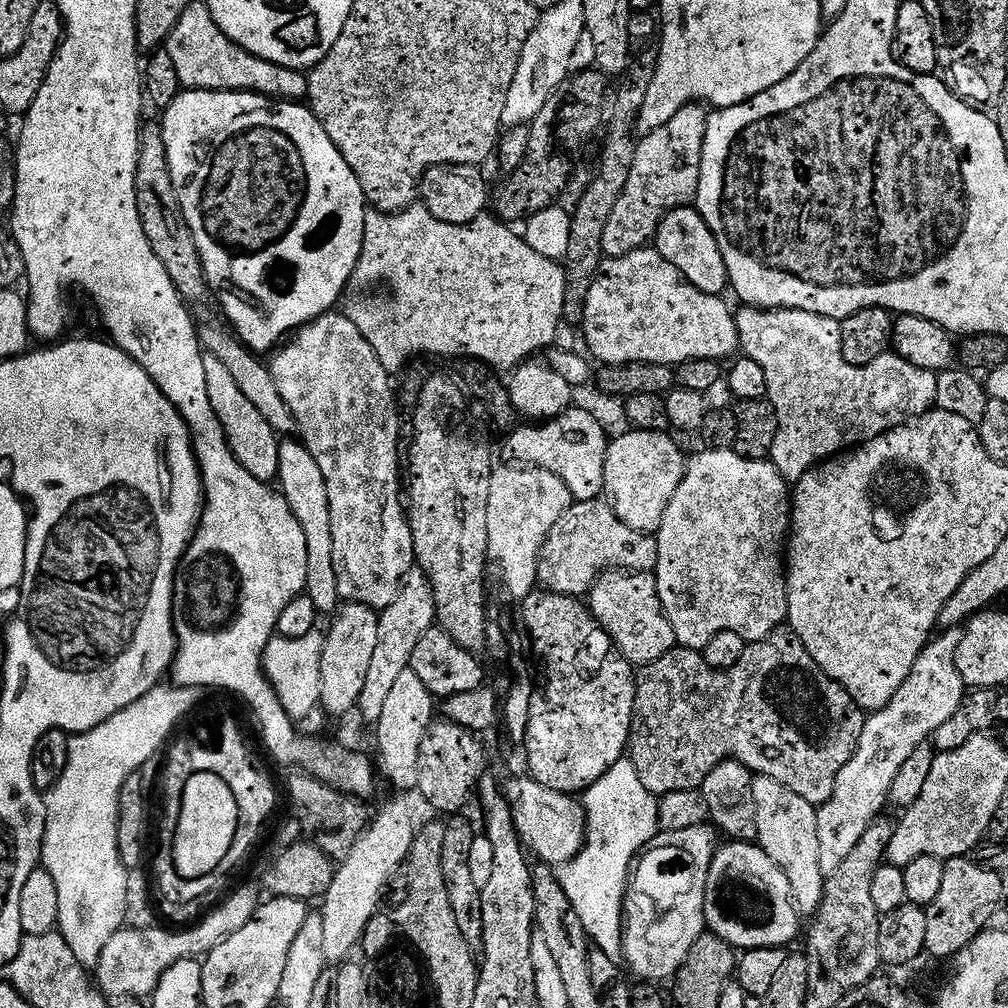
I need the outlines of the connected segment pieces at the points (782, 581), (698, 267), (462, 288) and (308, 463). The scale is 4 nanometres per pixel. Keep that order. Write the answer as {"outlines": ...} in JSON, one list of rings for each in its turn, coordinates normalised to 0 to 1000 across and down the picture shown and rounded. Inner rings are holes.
{"outlines":[[[[711,444],[709,446],[694,446],[690,453],[682,457],[679,473],[669,486],[669,494],[661,502],[661,510],[655,523],[651,525],[651,541],[653,542],[653,558],[649,564],[651,584],[657,605],[665,617],[671,630],[674,642],[696,645],[708,633],[717,627],[732,629],[740,637],[760,635],[767,630],[782,614],[782,573],[780,570],[780,541],[786,519],[786,501],[784,499],[784,480],[762,456],[742,456],[729,446]]],[[[689,205],[670,206],[665,208],[657,216],[649,235],[649,245],[655,254],[685,284],[688,284],[696,292],[701,294],[717,295],[723,285],[722,269],[720,260],[716,256],[716,248],[712,248],[710,233],[700,224],[700,220],[695,216]]],[[[410,204],[401,207],[400,210],[375,210],[372,208],[362,209],[361,212],[361,239],[359,240],[359,252],[355,256],[355,264],[349,273],[349,279],[345,281],[343,302],[345,307],[343,313],[351,323],[367,339],[371,351],[375,351],[375,359],[387,371],[400,370],[401,364],[405,361],[408,353],[464,353],[465,358],[475,359],[489,367],[496,365],[511,366],[521,360],[531,349],[539,350],[547,346],[553,339],[552,332],[556,329],[556,321],[560,317],[560,301],[562,300],[562,276],[560,267],[555,261],[546,256],[538,256],[521,240],[519,233],[515,229],[507,230],[505,223],[501,219],[488,212],[476,214],[473,218],[468,218],[464,222],[447,222],[438,220],[431,216],[420,204]],[[373,281],[382,282],[385,285],[385,294],[372,294],[369,289],[373,286]]],[[[282,435],[278,438],[276,446],[276,484],[282,497],[288,502],[292,514],[296,514],[296,522],[300,522],[300,530],[304,536],[304,589],[308,597],[312,597],[314,608],[332,608],[338,598],[335,589],[335,575],[331,573],[331,532],[327,530],[327,494],[323,490],[323,478],[319,474],[319,466],[315,466],[315,458],[312,458],[312,450],[302,443],[294,435]]]]}

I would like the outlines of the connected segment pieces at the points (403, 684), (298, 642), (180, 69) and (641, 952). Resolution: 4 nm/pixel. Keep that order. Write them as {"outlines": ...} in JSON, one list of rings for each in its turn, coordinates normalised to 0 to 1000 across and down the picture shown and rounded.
{"outlines":[[[[404,663],[399,665],[399,669],[395,669],[391,682],[383,691],[379,712],[375,712],[375,716],[371,719],[371,726],[373,726],[371,754],[375,759],[376,769],[380,773],[382,770],[397,786],[408,787],[413,781],[415,744],[419,744],[419,732],[431,716],[429,698],[431,698],[431,691],[425,688],[423,681],[419,681],[419,677],[408,663]]],[[[317,625],[300,629],[300,633],[275,629],[262,646],[262,670],[270,678],[275,693],[291,715],[299,716],[298,714],[304,713],[310,705],[314,705],[317,697],[317,665],[321,632],[322,628]]],[[[191,2],[177,18],[177,26],[168,34],[165,53],[173,63],[180,88],[195,91],[255,91],[257,95],[298,101],[306,94],[306,77],[301,70],[276,65],[248,54],[231,42],[212,22],[205,3]]],[[[701,816],[685,823],[655,825],[649,836],[630,854],[625,880],[619,891],[617,952],[639,974],[670,969],[681,954],[685,938],[699,928],[698,880],[704,855],[710,850],[712,825]]]]}

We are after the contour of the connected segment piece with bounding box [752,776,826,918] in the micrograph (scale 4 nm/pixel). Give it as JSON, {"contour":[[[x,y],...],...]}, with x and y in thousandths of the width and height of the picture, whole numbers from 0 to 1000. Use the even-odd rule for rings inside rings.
{"contour":[[[750,770],[746,776],[746,795],[750,813],[750,833],[754,842],[780,867],[784,875],[786,892],[795,910],[802,911],[813,901],[817,890],[818,869],[813,866],[813,848],[812,847],[811,803],[802,799],[792,788],[780,780],[768,776],[768,772]]]}

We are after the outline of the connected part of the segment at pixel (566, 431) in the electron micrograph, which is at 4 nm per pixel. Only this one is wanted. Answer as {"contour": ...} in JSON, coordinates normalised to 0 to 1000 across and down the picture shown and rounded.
{"contour":[[[568,403],[552,416],[524,423],[508,437],[513,457],[550,469],[567,488],[568,497],[590,496],[599,486],[599,467],[605,433],[579,405]]]}

